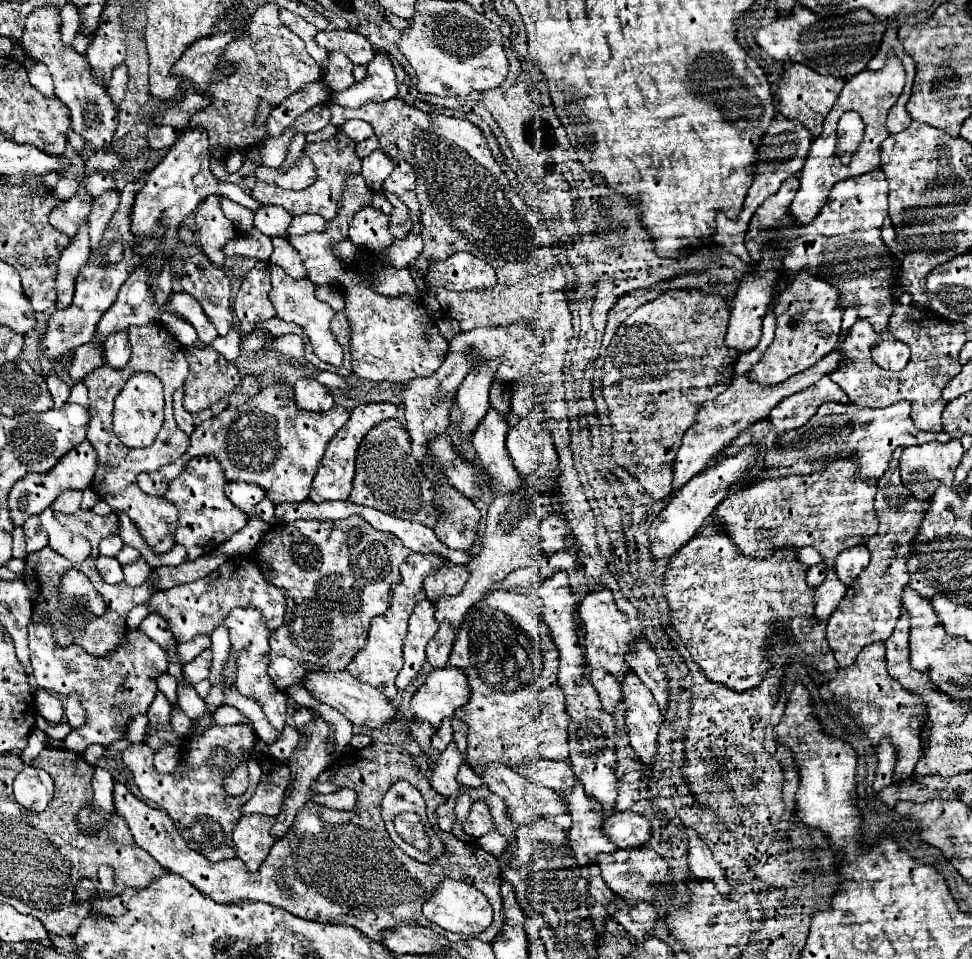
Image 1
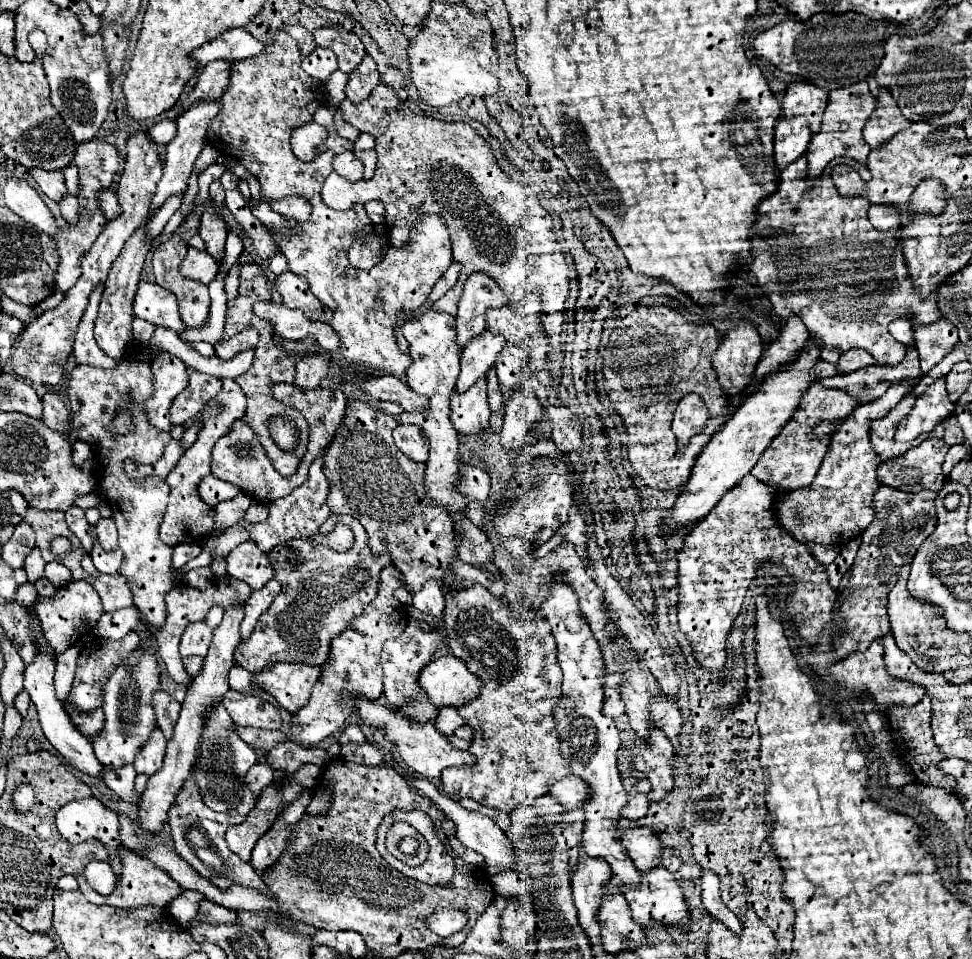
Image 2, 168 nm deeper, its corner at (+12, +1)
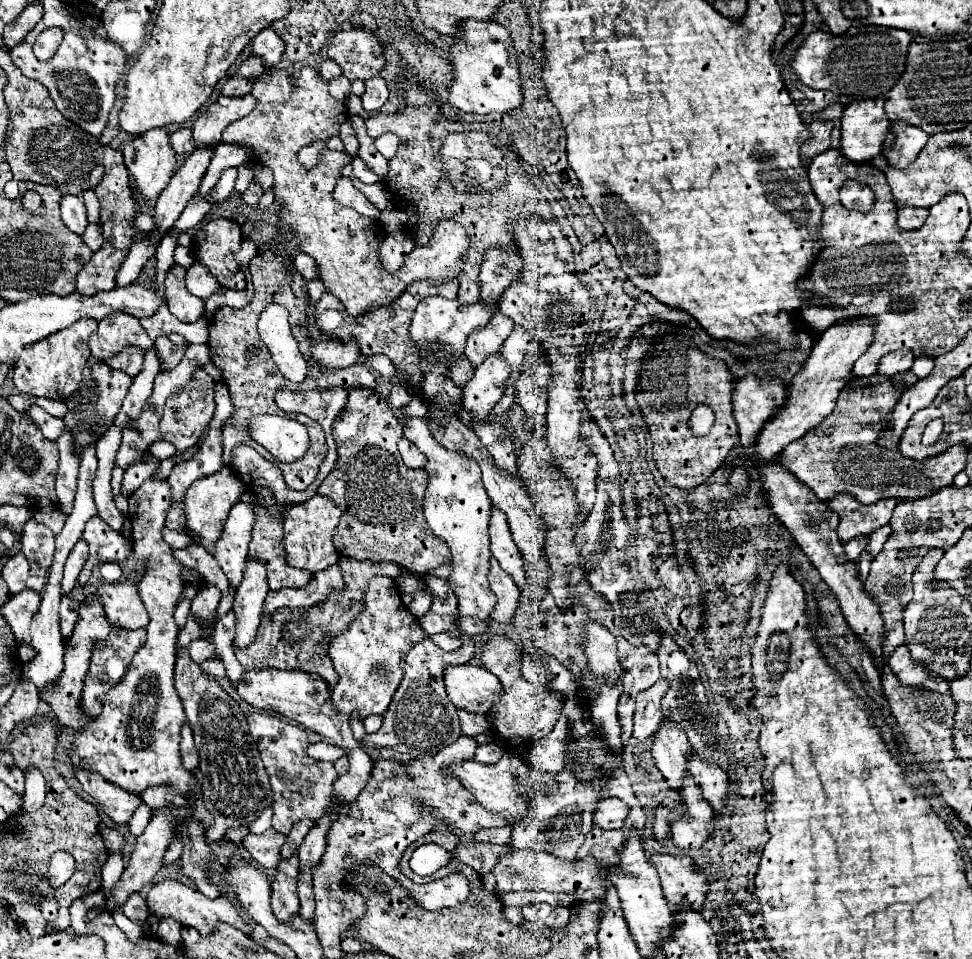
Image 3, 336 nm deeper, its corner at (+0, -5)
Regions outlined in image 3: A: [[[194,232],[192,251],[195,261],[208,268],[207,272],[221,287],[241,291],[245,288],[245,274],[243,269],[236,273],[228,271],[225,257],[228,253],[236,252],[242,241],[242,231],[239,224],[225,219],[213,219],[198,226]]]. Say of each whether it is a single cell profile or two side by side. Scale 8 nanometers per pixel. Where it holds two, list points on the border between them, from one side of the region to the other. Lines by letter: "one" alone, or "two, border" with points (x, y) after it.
A: one

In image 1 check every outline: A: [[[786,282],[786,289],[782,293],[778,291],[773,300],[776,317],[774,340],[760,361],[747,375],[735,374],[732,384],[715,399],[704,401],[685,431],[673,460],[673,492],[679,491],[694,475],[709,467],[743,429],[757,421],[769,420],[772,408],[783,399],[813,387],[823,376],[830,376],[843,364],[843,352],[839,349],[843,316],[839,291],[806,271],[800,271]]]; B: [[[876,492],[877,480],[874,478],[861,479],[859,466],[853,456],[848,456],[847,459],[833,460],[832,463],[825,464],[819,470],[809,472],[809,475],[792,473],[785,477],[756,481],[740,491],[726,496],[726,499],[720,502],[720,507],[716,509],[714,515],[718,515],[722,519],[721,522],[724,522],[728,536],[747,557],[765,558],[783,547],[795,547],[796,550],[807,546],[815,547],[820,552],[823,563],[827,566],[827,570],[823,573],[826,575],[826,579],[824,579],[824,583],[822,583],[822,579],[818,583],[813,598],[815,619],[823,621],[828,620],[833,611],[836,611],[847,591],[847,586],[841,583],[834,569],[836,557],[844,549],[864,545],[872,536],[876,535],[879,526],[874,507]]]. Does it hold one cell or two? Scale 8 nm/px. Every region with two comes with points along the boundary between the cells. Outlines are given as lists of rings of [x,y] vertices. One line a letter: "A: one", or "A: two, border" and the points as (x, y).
A: two, border (838, 349), (832, 350), (805, 370), (775, 384), (762, 384), (751, 380), (747, 375)
B: one

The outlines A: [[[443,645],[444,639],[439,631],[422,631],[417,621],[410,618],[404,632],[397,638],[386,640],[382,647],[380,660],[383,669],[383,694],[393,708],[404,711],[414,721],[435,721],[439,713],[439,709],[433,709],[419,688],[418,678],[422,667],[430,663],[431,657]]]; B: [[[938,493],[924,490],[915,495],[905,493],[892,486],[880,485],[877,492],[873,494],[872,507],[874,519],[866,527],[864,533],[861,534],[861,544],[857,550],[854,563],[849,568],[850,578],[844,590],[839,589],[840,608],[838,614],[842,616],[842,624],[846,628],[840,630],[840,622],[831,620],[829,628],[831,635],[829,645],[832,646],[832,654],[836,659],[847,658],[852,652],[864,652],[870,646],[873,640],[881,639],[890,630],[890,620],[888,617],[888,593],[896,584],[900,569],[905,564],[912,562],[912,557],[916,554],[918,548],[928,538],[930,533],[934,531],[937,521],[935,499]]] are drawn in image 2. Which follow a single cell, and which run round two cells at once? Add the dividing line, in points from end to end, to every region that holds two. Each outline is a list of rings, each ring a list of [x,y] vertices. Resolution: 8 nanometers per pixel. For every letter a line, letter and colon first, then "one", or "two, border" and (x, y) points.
A: one
B: one

